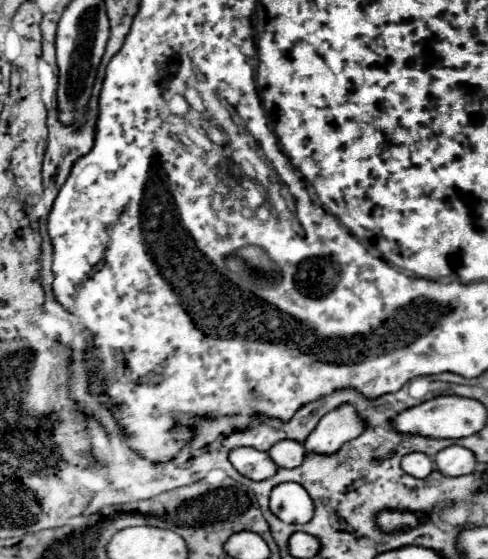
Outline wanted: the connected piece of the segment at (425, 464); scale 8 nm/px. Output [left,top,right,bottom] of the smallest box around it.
[402,452,434,478]

